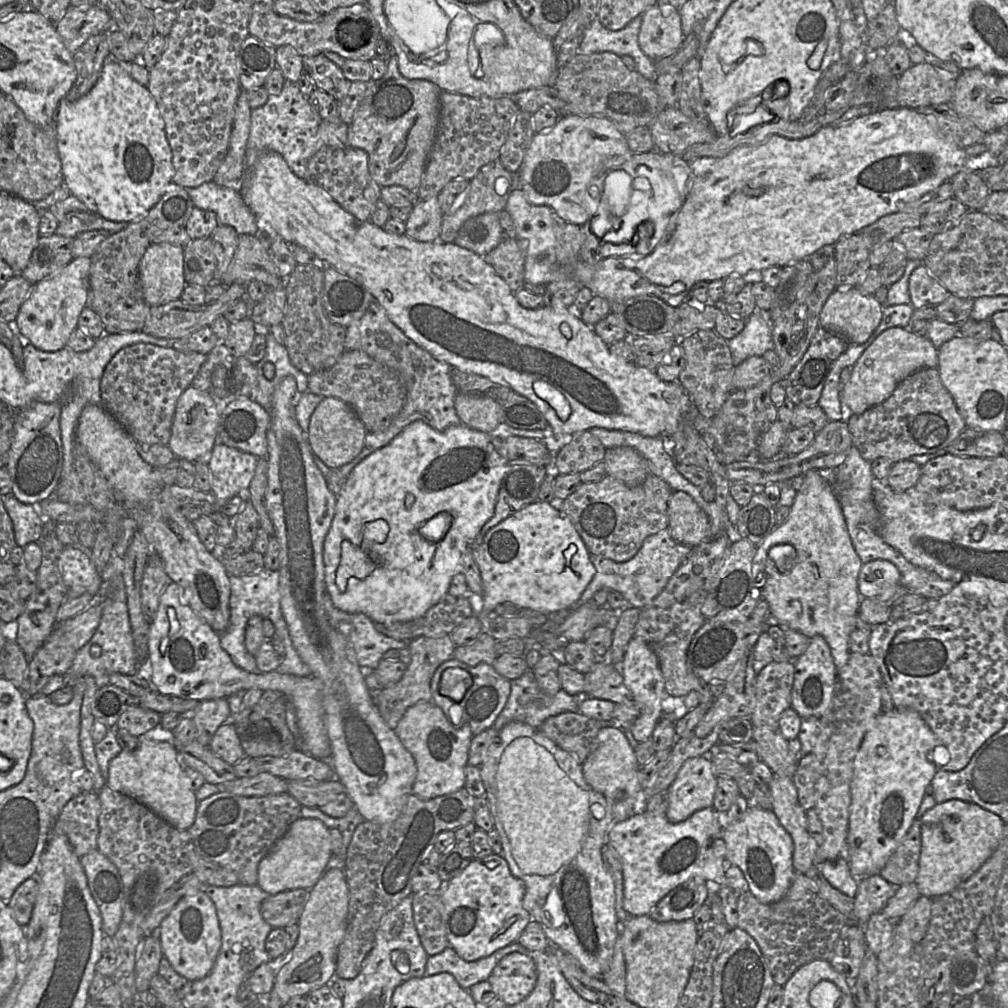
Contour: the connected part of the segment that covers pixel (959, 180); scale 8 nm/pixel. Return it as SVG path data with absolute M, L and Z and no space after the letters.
M961 170L947 181L951 181L955 197L963 202L968 210L980 210L990 194L986 182L974 171Z

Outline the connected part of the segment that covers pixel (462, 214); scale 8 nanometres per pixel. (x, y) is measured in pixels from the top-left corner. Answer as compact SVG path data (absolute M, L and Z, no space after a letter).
M499 158L481 167L477 175L471 179L468 193L462 199L458 209L452 214L443 214L439 241L454 242L460 228L471 217L488 212L500 213L504 210L508 196L512 191L512 175L513 173L504 168Z

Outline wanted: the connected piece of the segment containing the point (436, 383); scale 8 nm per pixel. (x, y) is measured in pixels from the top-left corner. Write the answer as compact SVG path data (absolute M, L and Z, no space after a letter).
M373 301L363 316L346 327L345 350L360 350L374 360L395 370L403 380L407 394L405 403L389 426L378 432L367 432L364 446L351 462L333 470L347 477L354 467L374 451L388 445L406 426L422 420L436 431L462 424L454 400L457 389L451 378L452 367L434 358L425 349L409 339L386 315L384 308Z

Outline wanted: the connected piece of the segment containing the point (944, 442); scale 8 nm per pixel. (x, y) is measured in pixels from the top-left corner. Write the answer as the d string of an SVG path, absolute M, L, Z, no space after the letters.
M922 368L904 378L891 395L861 414L852 414L848 421L848 429L852 438L852 446L856 447L861 457L869 462L885 457L892 463L911 459L913 455L934 453L945 449L966 428L965 421L948 390L942 384L937 368Z

